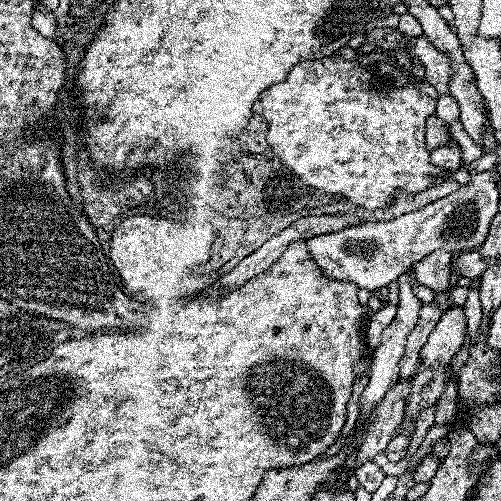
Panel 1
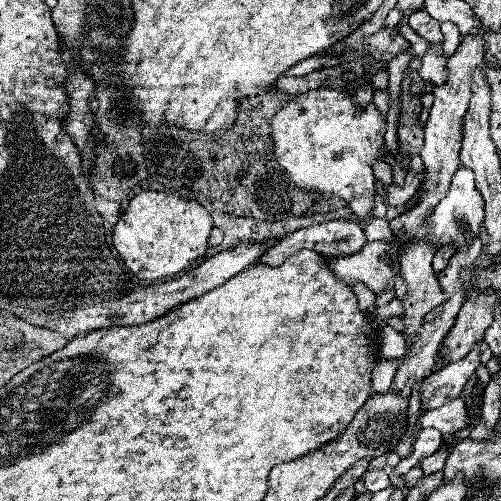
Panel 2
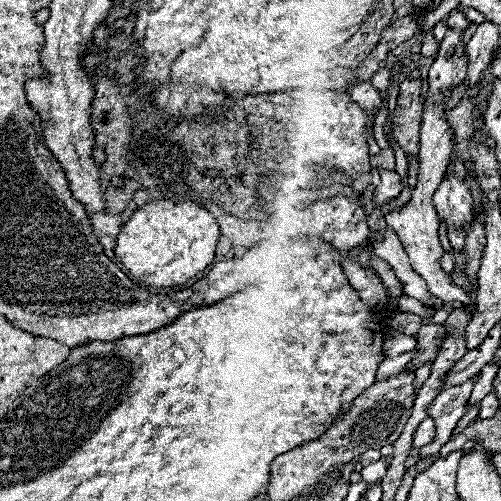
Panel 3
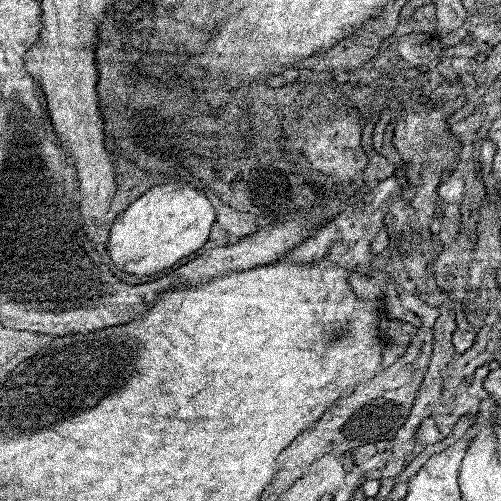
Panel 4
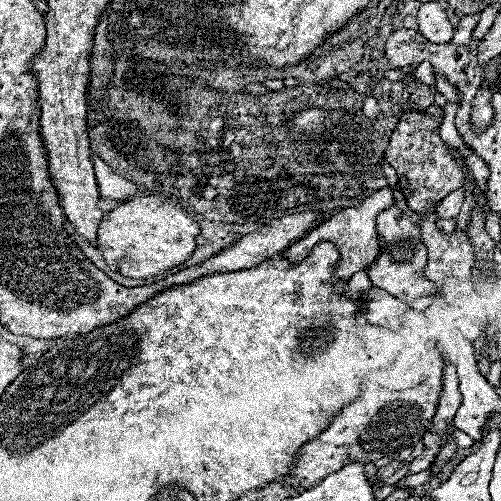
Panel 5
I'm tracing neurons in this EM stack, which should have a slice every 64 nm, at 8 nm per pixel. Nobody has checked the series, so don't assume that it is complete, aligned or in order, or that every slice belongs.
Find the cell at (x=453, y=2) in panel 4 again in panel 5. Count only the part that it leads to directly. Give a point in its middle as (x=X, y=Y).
(x=432, y=22)

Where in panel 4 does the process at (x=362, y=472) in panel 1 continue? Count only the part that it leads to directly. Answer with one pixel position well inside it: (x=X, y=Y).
(x=379, y=462)

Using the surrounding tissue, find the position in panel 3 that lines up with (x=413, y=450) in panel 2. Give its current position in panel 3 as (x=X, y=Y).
(x=409, y=439)

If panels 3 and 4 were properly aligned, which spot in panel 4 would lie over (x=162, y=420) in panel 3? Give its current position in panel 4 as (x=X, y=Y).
(x=170, y=410)

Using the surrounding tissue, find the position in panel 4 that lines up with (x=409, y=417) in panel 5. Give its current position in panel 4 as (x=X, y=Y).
(x=388, y=413)

